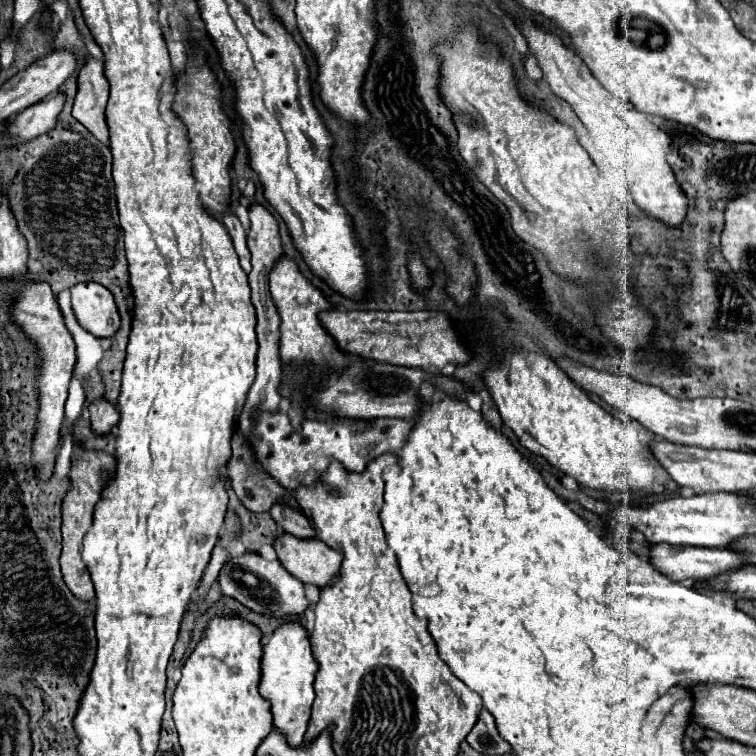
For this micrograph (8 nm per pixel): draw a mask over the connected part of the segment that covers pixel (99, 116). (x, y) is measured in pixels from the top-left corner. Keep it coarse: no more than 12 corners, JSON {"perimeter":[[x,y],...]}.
{"perimeter":[[90,57],[72,115],[104,145],[110,83]]}

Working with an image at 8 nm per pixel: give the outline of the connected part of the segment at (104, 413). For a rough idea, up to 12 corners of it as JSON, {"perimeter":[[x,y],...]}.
{"perimeter":[[90,405],[94,435],[110,435],[120,421],[114,405]]}

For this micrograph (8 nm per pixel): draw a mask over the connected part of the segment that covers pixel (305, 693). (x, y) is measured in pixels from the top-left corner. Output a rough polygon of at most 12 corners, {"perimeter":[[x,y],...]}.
{"perimeter":[[308,629],[264,647],[260,693],[292,747],[304,741],[318,661]]}

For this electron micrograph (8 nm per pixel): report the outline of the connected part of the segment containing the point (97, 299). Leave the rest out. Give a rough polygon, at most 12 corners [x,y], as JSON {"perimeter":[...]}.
{"perimeter":[[92,281],[70,289],[78,323],[96,337],[120,325],[112,293]]}

